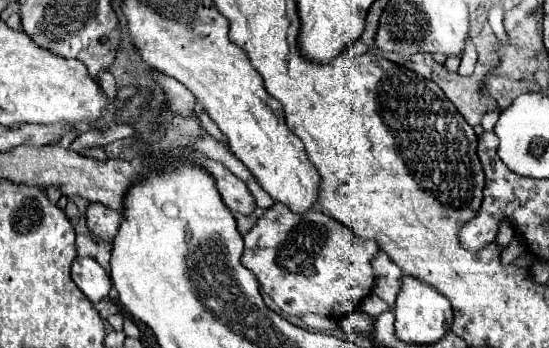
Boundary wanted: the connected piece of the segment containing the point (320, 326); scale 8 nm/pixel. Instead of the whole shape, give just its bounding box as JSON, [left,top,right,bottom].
[300,312,338,332]

